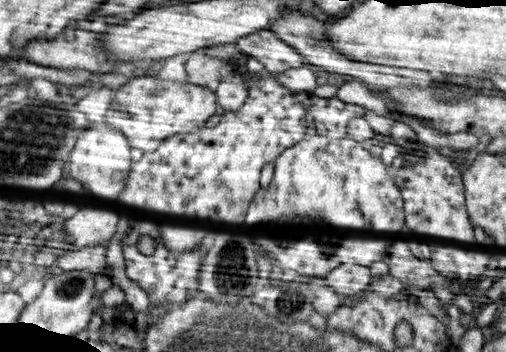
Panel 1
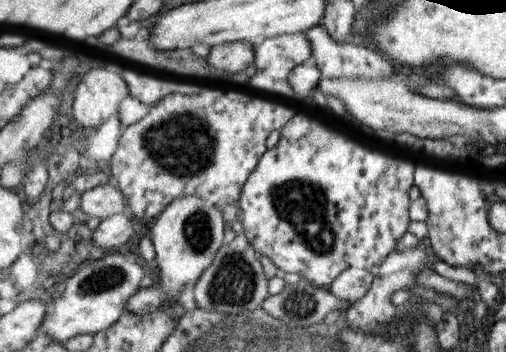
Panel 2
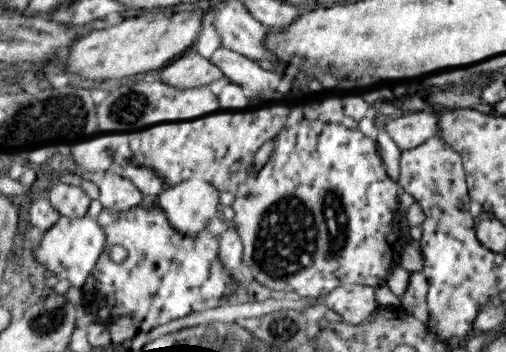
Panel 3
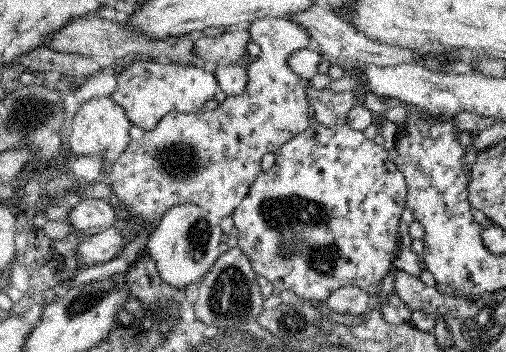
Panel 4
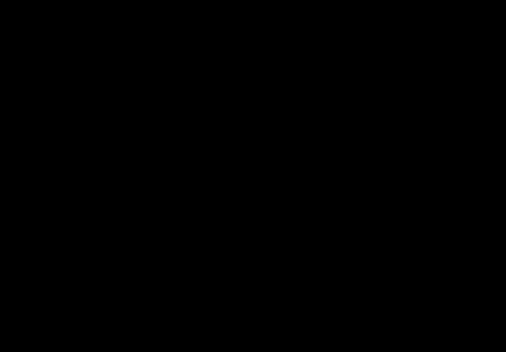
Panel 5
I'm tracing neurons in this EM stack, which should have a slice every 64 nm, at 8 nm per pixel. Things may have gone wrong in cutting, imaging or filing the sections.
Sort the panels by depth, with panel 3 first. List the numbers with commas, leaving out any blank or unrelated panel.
3, 1, 4, 2

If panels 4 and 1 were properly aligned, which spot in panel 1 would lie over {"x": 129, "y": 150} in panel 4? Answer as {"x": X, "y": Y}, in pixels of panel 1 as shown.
{"x": 128, "y": 171}

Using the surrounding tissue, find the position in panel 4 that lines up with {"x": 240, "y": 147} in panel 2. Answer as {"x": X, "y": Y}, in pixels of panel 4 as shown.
{"x": 236, "y": 165}

